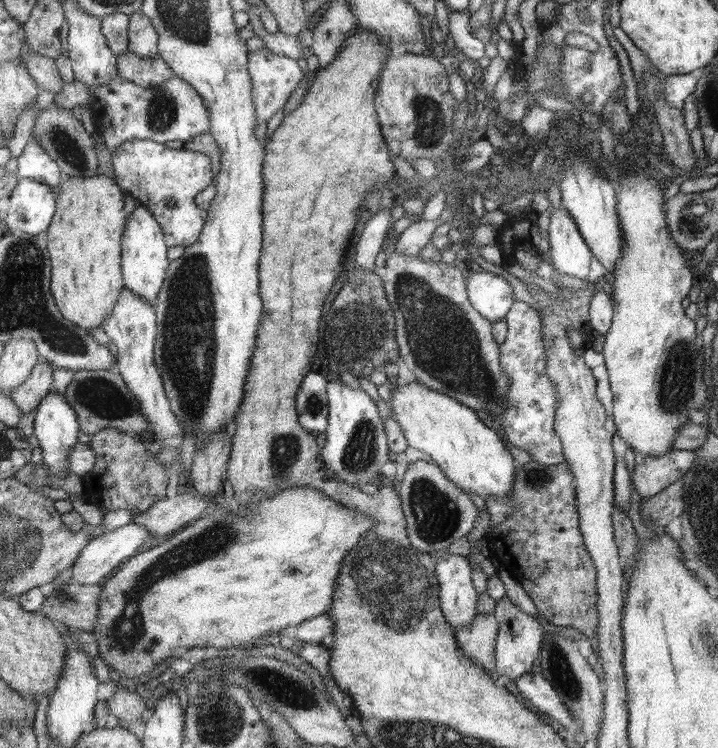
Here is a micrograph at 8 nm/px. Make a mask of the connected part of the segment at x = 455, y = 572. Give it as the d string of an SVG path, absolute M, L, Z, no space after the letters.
M447 551L438 553L437 575L441 585L441 607L446 620L457 632L459 626L469 626L476 616L476 600L478 592L472 586L472 567L468 559L461 555L450 554Z

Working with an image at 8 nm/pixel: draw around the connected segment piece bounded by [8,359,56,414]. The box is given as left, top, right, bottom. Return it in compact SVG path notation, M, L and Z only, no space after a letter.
M41 359L33 368L32 374L24 384L8 393L9 397L23 414L30 414L41 400L52 390L52 369L56 367L50 361Z

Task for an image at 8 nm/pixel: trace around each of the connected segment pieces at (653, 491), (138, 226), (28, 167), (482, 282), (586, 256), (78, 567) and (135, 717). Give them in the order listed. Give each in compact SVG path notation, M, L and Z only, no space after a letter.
M672 449L657 457L638 456L631 476L632 485L642 498L650 498L682 479L694 461L693 450Z
M142 203L137 204L126 225L125 235L122 236L121 272L124 274L124 288L155 307L172 261L168 259L168 242L157 218Z
M30 138L22 154L16 158L16 175L22 179L32 179L50 185L55 189L64 180L59 164L46 152L38 139Z
M485 270L470 273L466 280L473 307L492 323L505 320L516 301L512 286L504 278Z
M562 204L550 218L550 264L560 273L588 280L592 254L574 220L568 217L568 211Z
M131 522L122 528L98 533L90 539L84 550L78 555L72 566L72 581L78 585L93 585L103 583L116 569L122 566L131 556L138 554L142 544L150 541L150 533L143 526Z
M116 683L116 694L109 698L107 709L110 715L114 715L121 721L120 726L127 728L133 722L144 720L146 704L133 688L125 688Z

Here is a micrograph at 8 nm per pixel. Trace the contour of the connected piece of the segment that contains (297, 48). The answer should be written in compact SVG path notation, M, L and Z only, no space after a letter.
M258 13L251 14L249 25L252 27L253 33L263 40L263 44L280 56L289 56L294 60L307 56L306 44L301 37L285 35L280 31L269 33L264 29Z

